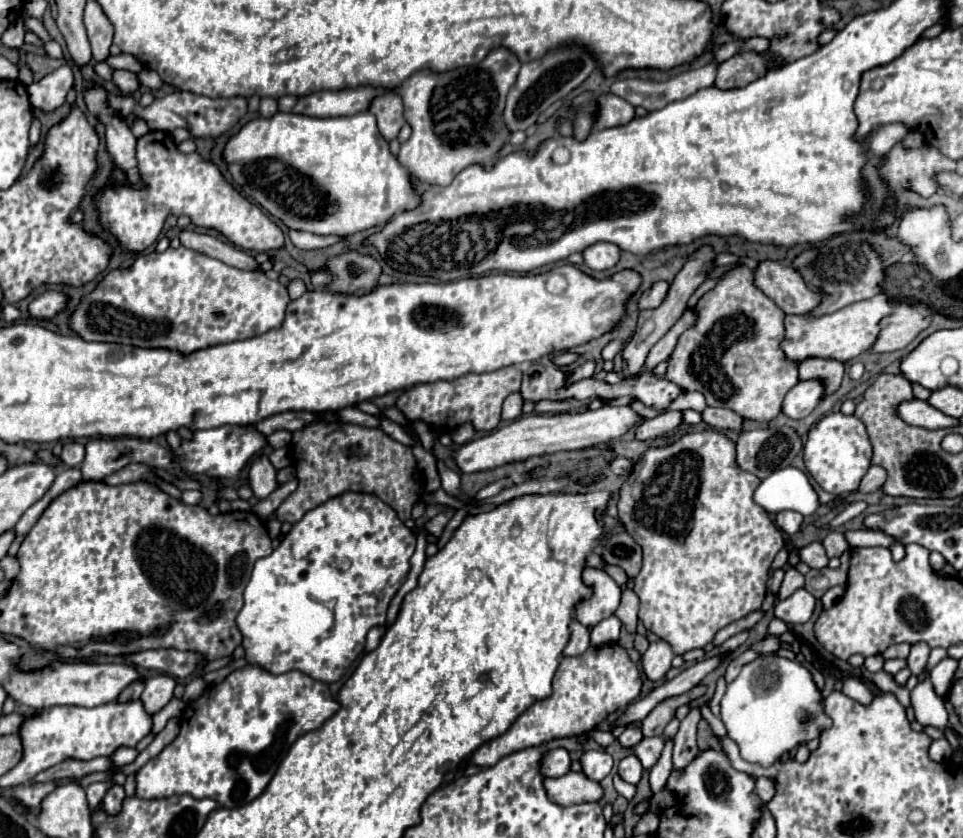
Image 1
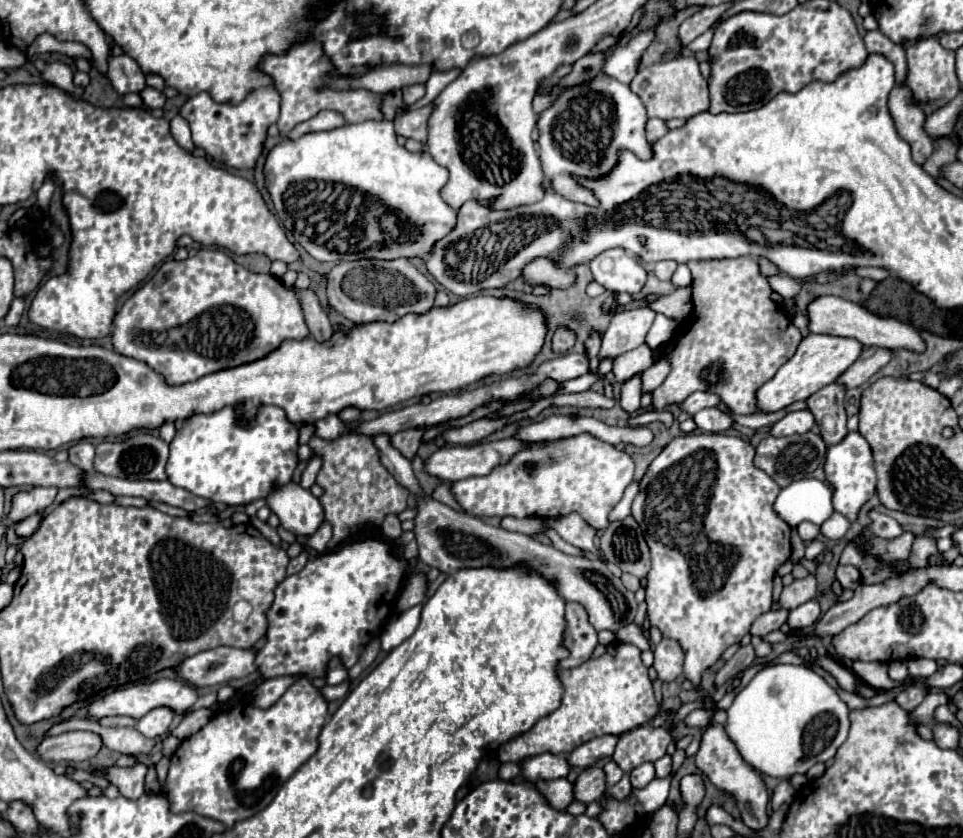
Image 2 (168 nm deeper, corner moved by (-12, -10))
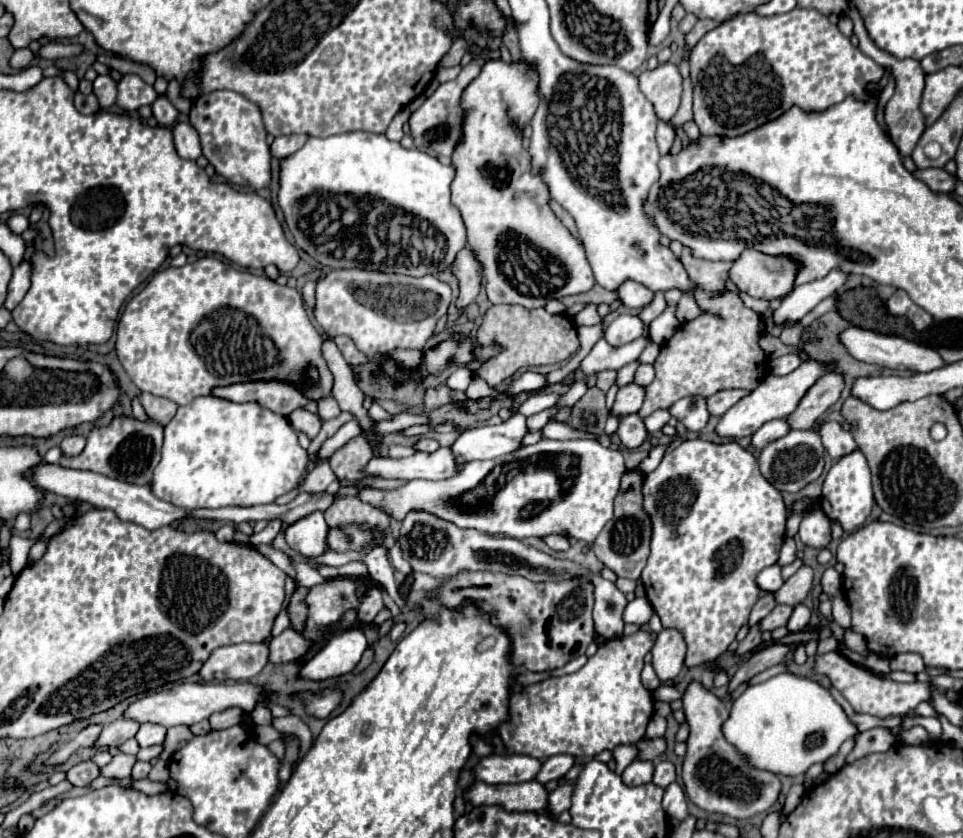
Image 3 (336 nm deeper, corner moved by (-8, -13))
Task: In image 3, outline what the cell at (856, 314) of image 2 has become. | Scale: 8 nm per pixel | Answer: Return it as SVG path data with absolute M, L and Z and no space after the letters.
M849 327L847 331L843 331L841 343L847 347L847 351L855 359L865 361L865 363L875 363L875 365L881 365L887 369L911 371L911 373L929 373L929 371L935 371L935 369L941 369L947 365L935 349L917 345L917 343L901 339L901 337L889 337L889 335L881 335L875 331L861 331L859 327Z

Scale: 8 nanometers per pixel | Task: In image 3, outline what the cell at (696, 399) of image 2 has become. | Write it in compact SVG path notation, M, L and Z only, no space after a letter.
M731 389L731 391L719 391L717 395L711 395L707 397L707 403L709 403L709 413L711 415L723 415L727 409L731 409L741 397L749 395L747 389Z

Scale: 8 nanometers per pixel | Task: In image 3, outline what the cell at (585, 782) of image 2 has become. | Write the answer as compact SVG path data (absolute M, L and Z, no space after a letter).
M559 785L553 793L549 793L549 799L547 799L547 811L557 817L561 815L563 811L569 809L569 803L571 803L571 793L573 793L573 785Z

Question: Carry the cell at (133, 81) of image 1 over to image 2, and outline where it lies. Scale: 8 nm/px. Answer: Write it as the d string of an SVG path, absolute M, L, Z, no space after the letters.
M143 88L141 92L139 92L139 96L141 96L141 100L143 100L143 106L147 106L147 108L161 108L163 104L165 104L165 96L163 96L163 92L159 92L159 90L155 90L155 88Z

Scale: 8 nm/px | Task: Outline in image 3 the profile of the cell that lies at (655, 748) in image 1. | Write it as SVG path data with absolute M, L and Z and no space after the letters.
M657 761L655 763L655 775L653 775L653 783L659 787L667 787L675 781L675 767L671 761Z

